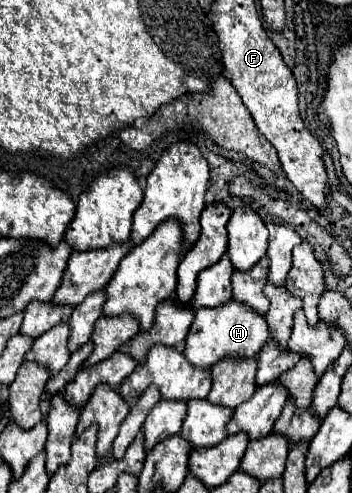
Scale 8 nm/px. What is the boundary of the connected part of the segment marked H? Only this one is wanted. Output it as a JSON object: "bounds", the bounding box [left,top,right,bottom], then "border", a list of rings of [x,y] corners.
{"bounds":[184,301,270,369],"border":[[[230,301],[220,309],[196,309],[196,317],[190,325],[190,333],[184,343],[184,357],[190,361],[192,367],[210,369],[222,359],[252,359],[260,353],[262,345],[270,339],[266,329],[266,321],[254,309]]]}

